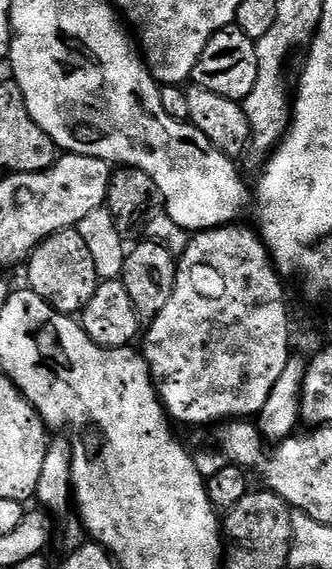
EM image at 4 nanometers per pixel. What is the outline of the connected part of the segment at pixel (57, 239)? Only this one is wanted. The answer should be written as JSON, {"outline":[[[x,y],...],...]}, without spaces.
{"outline":[[[73,228],[52,234],[38,245],[30,253],[25,268],[25,283],[28,287],[40,294],[40,298],[44,298],[44,302],[48,302],[57,312],[63,312],[66,316],[81,313],[82,308],[88,306],[92,294],[96,294],[100,283],[96,266],[92,262],[92,253],[84,243],[84,238],[80,238],[80,234]]]}

